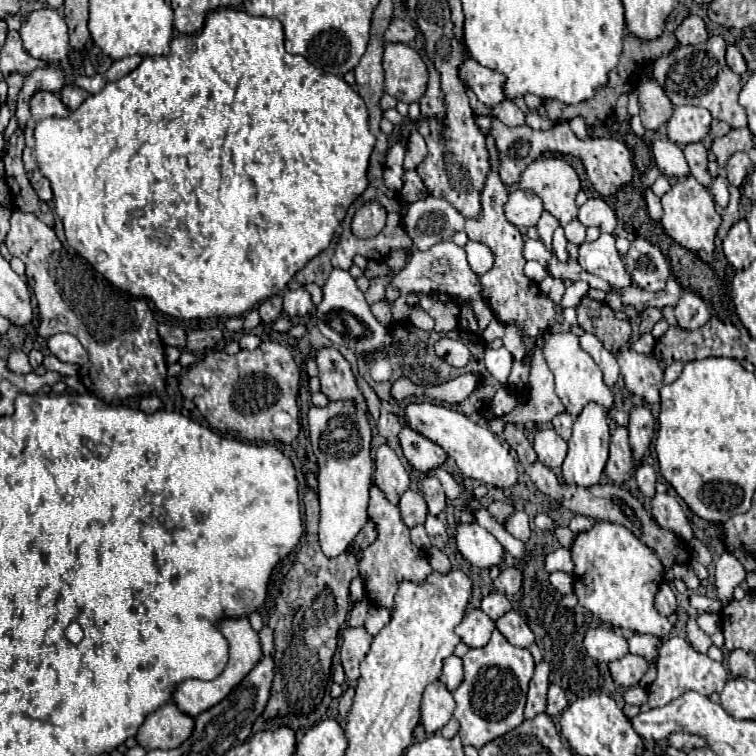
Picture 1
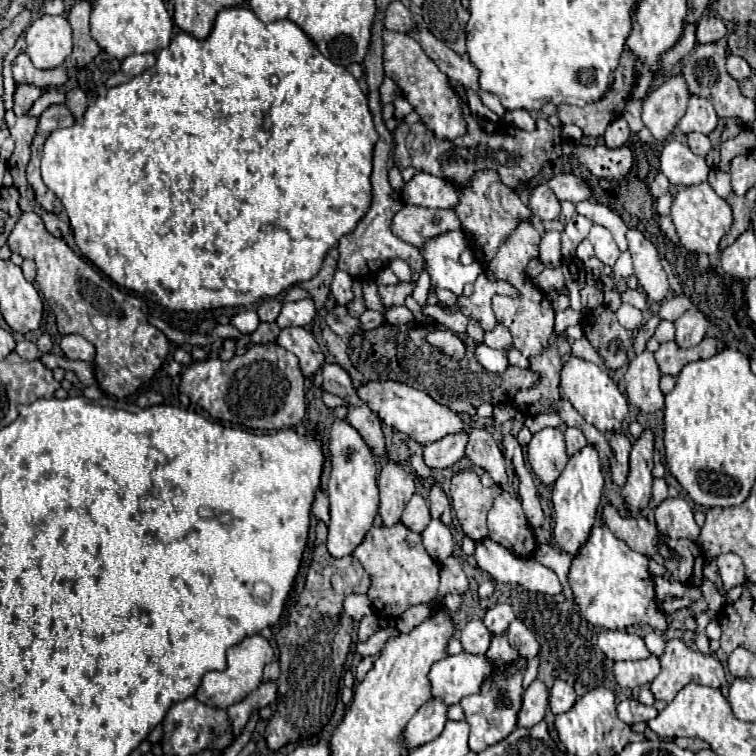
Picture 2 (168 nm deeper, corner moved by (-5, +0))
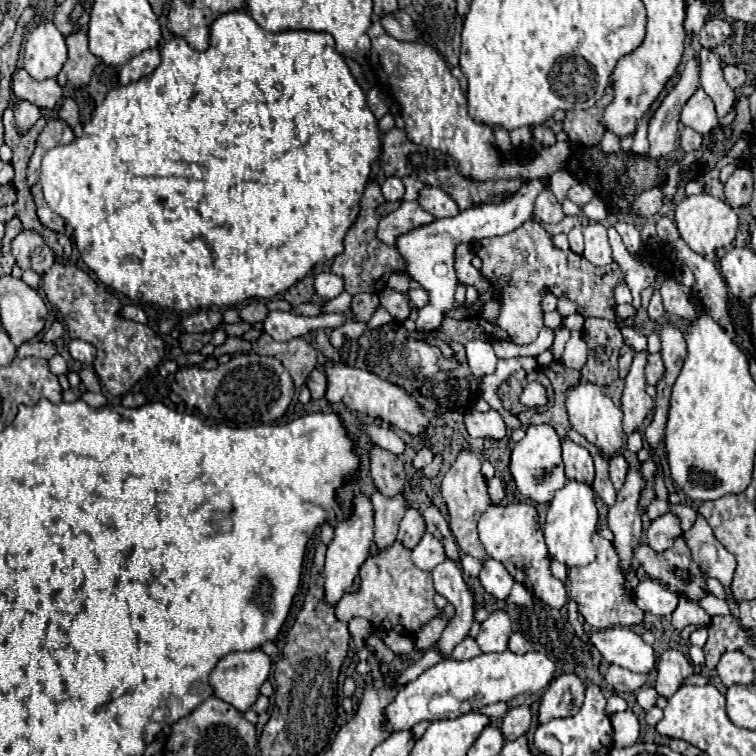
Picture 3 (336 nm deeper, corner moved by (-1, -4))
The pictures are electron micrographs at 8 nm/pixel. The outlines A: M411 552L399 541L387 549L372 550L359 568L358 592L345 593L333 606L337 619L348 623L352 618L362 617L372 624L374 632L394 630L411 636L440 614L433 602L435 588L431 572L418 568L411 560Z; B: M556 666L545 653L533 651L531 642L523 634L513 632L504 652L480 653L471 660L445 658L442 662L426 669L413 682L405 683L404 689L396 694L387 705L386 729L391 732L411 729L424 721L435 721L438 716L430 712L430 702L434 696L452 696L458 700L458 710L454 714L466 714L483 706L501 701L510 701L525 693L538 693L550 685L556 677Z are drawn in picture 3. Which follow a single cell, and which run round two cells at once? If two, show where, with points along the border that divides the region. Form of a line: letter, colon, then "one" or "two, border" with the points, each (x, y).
A: one
B: two, border (507, 649), (518, 654), (532, 651)

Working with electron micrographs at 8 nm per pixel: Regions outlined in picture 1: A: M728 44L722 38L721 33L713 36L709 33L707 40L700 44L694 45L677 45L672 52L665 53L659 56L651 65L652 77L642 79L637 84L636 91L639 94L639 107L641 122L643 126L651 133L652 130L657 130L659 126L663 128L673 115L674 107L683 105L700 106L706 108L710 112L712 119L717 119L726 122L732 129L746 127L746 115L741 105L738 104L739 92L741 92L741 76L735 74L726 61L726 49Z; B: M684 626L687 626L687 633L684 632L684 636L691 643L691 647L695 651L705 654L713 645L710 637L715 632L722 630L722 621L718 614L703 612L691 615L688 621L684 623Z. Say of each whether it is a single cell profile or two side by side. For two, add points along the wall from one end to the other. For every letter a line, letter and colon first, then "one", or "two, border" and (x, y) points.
A: two, border (651, 78), (663, 90), (673, 107)
B: two, border (695, 615), (695, 622), (710, 636)

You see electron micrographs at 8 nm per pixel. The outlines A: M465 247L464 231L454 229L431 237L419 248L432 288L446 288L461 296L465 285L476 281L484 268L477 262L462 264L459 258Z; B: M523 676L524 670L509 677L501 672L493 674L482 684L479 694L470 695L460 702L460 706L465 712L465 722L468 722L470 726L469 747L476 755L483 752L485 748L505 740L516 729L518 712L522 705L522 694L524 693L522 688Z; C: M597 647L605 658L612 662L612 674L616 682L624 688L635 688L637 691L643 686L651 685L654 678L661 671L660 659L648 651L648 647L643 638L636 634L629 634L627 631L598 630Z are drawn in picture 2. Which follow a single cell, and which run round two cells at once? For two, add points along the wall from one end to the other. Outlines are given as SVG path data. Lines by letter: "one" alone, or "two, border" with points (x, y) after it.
A: one
B: one
C: two, border (650, 655), (643, 659), (617, 660), (612, 663)

